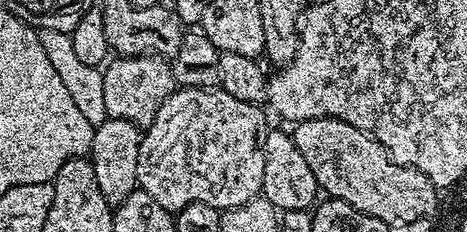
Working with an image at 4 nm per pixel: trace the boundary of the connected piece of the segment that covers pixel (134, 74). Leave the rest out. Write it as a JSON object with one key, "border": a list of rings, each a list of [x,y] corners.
{"border":[[[150,54],[119,56],[114,60],[108,61],[103,70],[107,117],[129,120],[140,128],[151,126],[161,104],[165,104],[165,100],[177,89],[171,71],[172,63],[166,57]]]}

